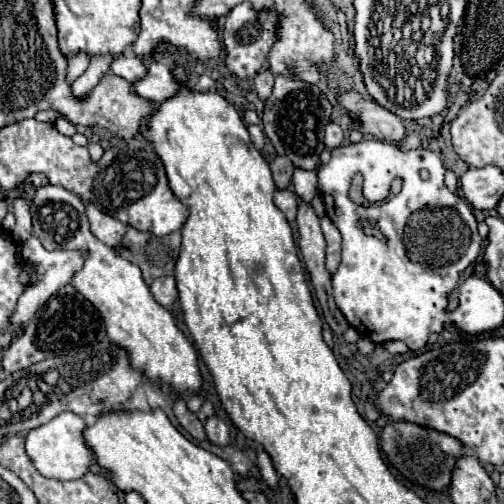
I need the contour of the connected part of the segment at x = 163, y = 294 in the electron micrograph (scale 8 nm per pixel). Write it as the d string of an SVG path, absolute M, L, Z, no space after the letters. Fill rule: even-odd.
M160 277L150 285L152 297L156 299L156 303L160 303L162 307L170 307L178 295L176 291L176 281L174 277Z

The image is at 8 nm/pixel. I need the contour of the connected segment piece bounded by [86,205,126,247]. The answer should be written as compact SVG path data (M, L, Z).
M94 205L86 207L86 215L90 219L90 229L92 233L106 245L110 247L118 247L124 233L126 233L126 225L120 223L118 219L112 219L110 215L104 215L102 211L98 211Z

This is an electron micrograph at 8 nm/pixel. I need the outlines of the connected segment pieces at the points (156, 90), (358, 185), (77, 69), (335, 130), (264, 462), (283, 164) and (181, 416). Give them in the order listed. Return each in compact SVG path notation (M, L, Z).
M158 61L148 67L148 73L144 79L132 83L132 89L136 95L158 105L178 91L178 83L172 79L172 67Z
M356 173L354 179L352 179L350 199L352 199L354 203L358 203L358 205L370 205L370 203L364 199L364 195L362 195L362 175L360 175L360 173Z
M82 51L76 53L76 55L70 59L70 65L68 65L68 81L70 81L70 83L76 81L76 79L86 71L88 63L90 63L90 55L84 55Z
M330 123L326 127L326 135L324 135L324 143L328 149L334 149L334 147L340 147L342 145L342 139L344 139L344 133L340 129L340 125L336 123Z
M262 449L258 451L257 466L266 484L271 489L278 489L278 474L275 471L270 456Z
M276 155L274 161L270 163L270 169L272 169L272 175L274 175L274 181L276 181L276 187L278 187L278 189L290 187L290 183L292 183L292 173L294 173L294 165L290 163L288 157Z
M178 397L178 399L174 401L174 415L176 415L178 423L180 423L180 425L182 425L194 439L198 439L198 441L204 441L204 439L206 439L204 425L202 425L200 419L196 417L196 413L188 411L186 401L184 401L182 397Z

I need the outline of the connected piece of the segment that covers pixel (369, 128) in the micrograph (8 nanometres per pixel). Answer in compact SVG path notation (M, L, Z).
M348 91L338 97L340 105L350 113L352 119L360 119L360 125L354 123L354 129L360 133L370 133L380 141L392 141L400 143L406 129L398 115L392 115L384 107L362 99L356 91Z

